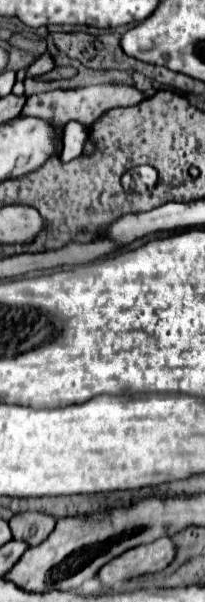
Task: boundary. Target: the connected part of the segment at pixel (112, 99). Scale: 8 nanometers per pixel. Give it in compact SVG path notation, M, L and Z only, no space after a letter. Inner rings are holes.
M92 85L92 87L82 87L74 91L48 91L48 93L38 93L26 99L22 113L24 115L36 115L36 117L46 117L54 119L56 125L68 123L68 121L78 121L86 129L94 125L98 117L102 117L110 107L122 107L122 105L134 105L144 99L144 93L138 91L136 87L114 87L114 85Z

